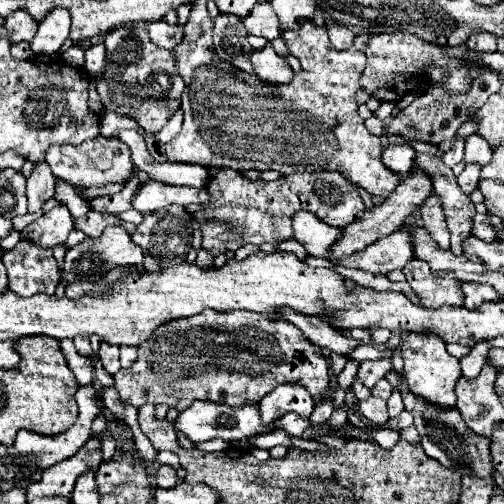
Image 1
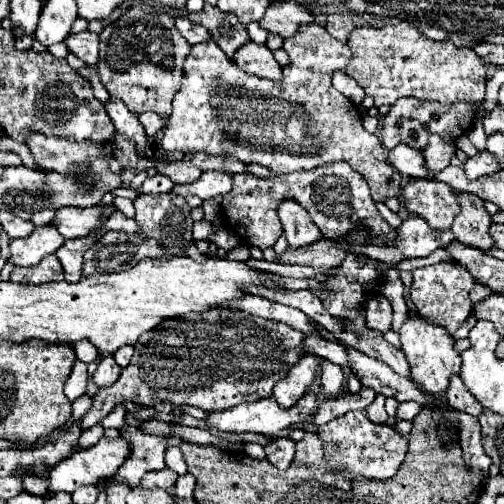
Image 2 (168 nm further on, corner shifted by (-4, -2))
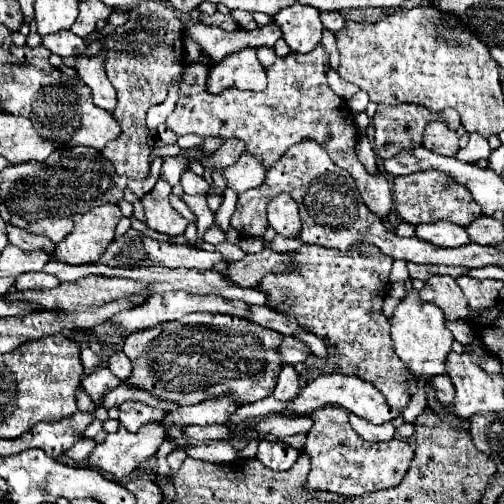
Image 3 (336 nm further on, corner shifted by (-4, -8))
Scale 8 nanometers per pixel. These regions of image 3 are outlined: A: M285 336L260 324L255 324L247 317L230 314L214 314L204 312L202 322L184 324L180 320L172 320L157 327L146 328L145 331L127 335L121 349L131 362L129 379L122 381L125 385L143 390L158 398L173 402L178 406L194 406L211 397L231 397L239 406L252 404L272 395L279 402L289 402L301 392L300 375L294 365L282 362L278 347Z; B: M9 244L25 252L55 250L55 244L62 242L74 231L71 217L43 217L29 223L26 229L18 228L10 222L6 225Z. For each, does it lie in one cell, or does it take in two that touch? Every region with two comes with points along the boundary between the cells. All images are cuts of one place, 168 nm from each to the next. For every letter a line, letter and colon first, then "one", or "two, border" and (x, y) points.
A: two, border (283, 365), (278, 372), (277, 382), (271, 394)
B: two, border (25, 230), (45, 235), (54, 245)

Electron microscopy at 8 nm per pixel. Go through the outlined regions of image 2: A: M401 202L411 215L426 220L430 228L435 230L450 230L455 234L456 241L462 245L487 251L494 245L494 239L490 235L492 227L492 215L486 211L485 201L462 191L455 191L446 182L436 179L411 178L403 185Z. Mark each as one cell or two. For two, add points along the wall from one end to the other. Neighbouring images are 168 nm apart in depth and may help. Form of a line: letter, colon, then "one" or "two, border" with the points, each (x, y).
A: two, border (458, 192), (456, 199), (460, 208), (453, 218), (451, 228)

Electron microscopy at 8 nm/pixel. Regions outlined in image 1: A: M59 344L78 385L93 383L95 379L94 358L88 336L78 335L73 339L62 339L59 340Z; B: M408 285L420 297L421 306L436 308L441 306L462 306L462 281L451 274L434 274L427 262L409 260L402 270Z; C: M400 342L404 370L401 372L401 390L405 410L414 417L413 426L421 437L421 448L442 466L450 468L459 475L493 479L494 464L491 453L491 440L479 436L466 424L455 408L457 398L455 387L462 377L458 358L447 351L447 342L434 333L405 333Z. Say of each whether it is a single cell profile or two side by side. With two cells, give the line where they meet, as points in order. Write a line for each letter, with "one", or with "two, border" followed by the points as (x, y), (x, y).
A: two, border (73, 339), (75, 349), (80, 354), (92, 357)
B: one
C: two, border (402, 377), (406, 382), (406, 388), (413, 395), (420, 396), (440, 409), (454, 407)

